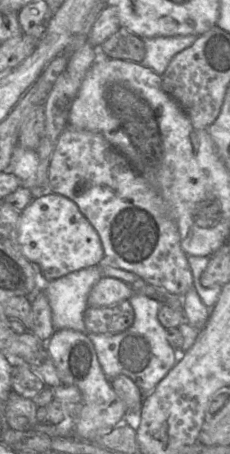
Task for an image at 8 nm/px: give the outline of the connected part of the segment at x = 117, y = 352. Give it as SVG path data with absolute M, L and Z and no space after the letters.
M134 292L129 302L134 310L134 321L127 330L117 334L89 333L89 337L109 381L118 375L126 375L143 394L148 394L174 367L181 353L170 346L166 329L158 320L158 310L162 305L158 300Z

